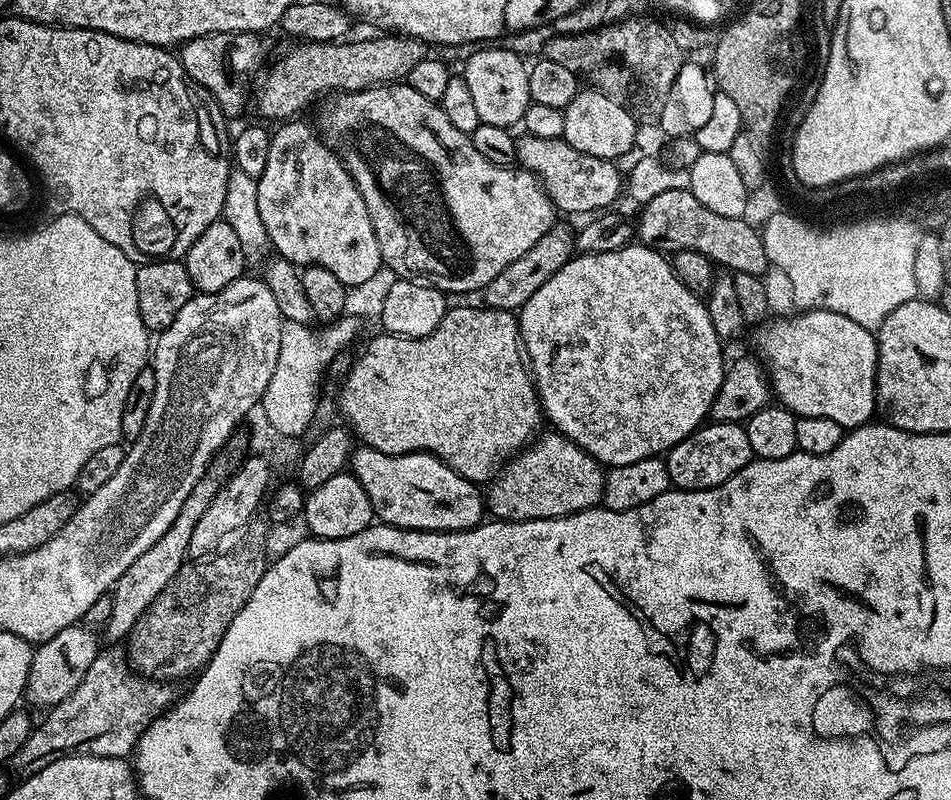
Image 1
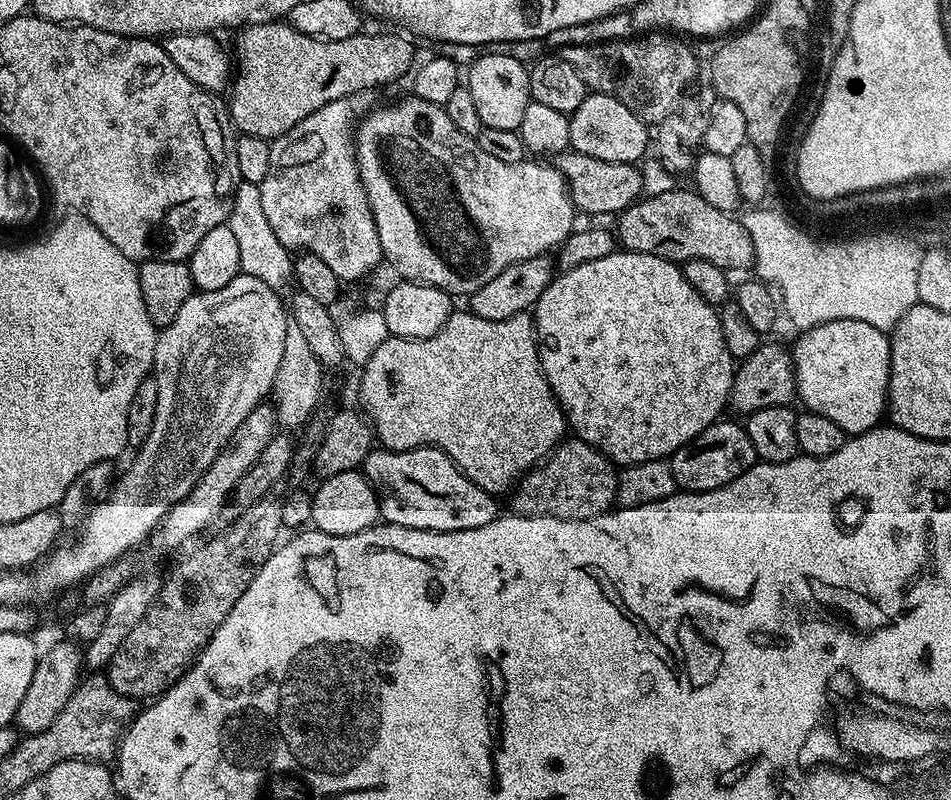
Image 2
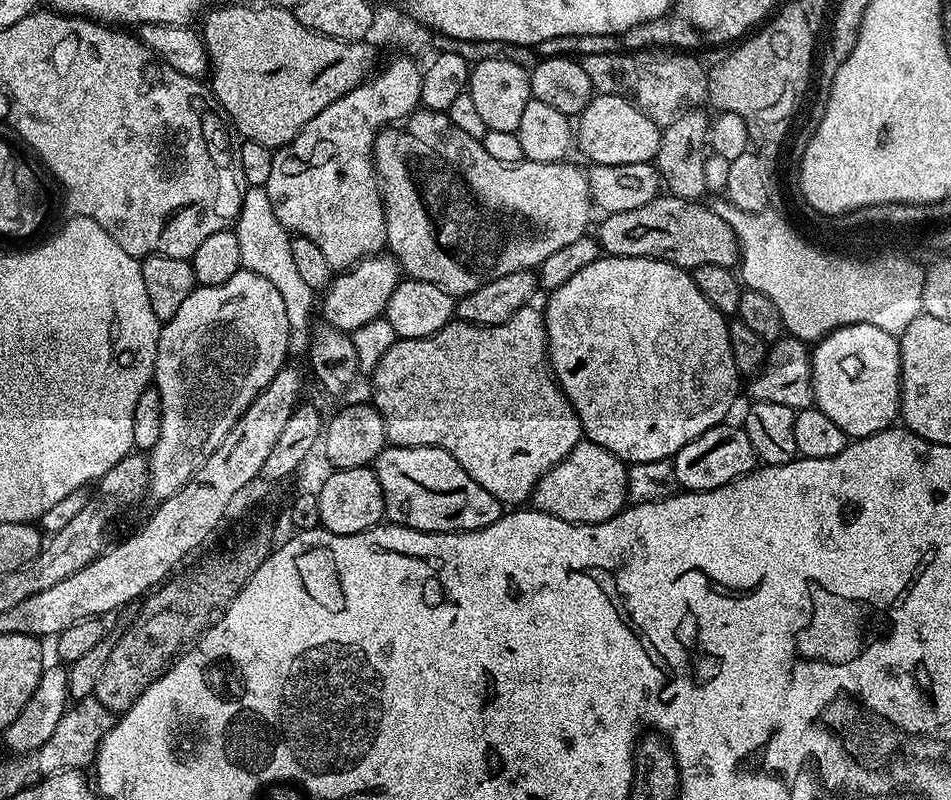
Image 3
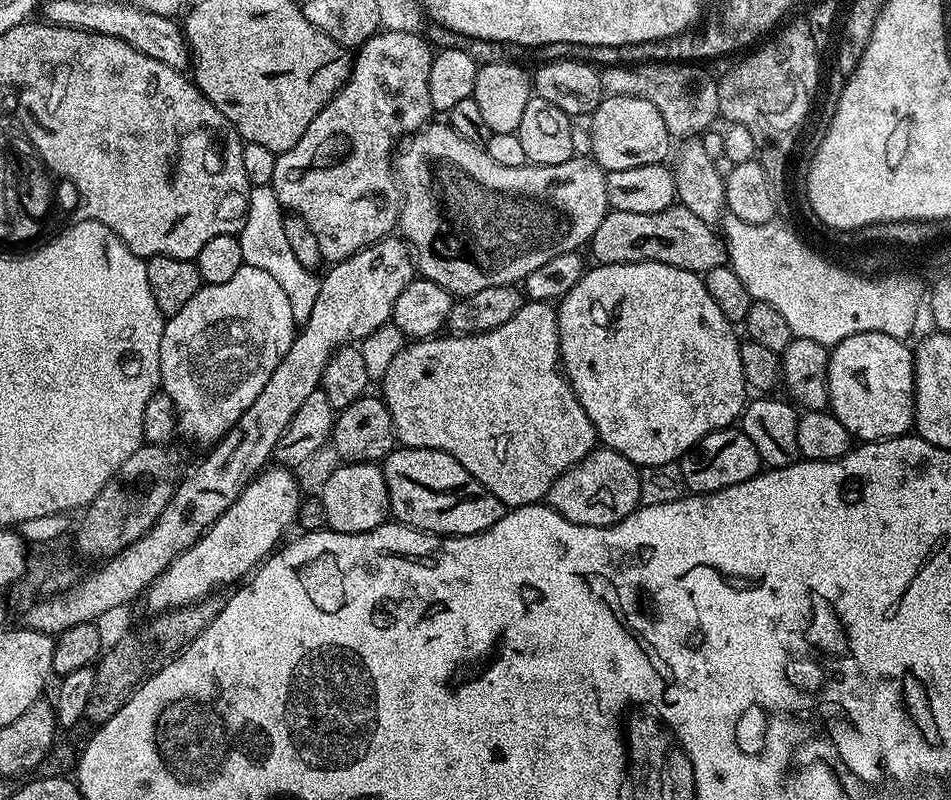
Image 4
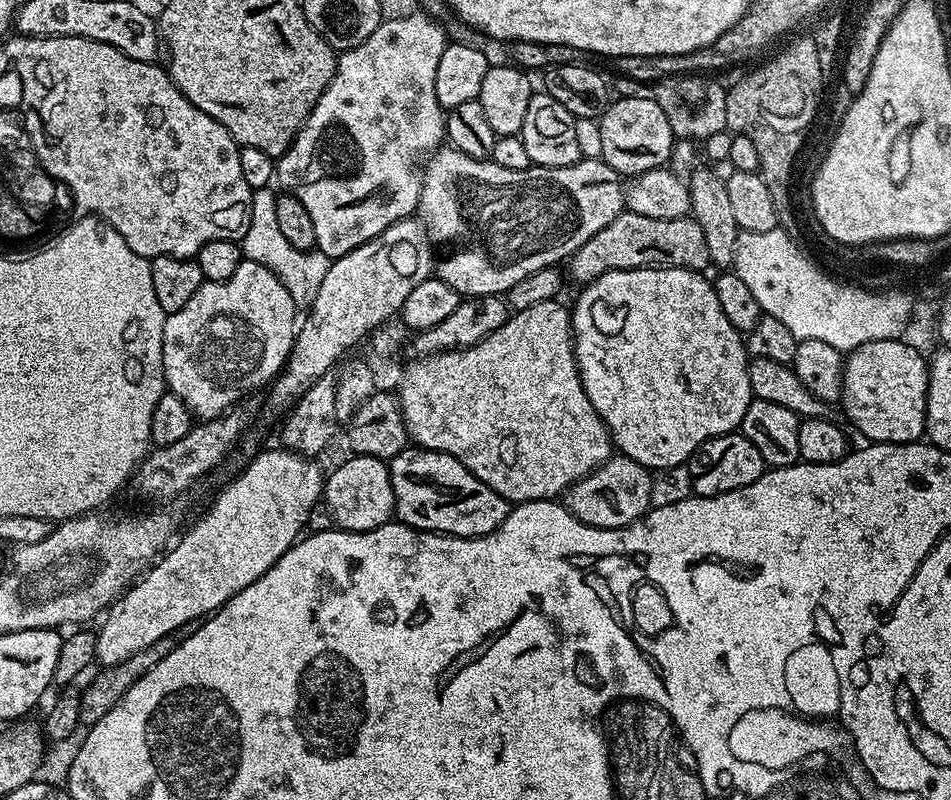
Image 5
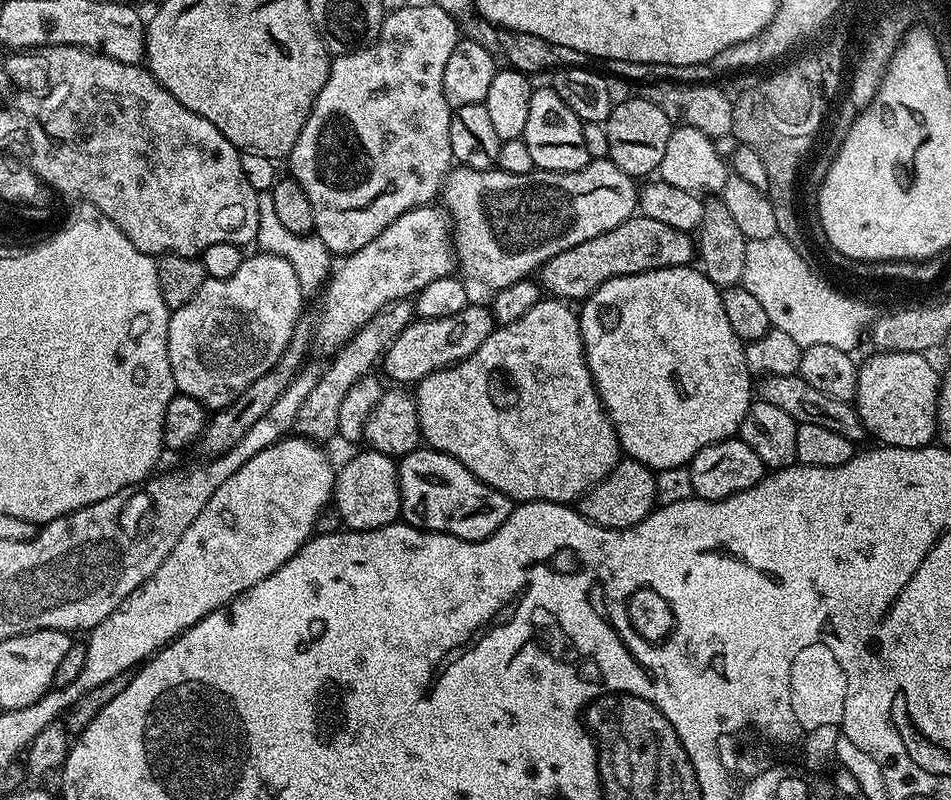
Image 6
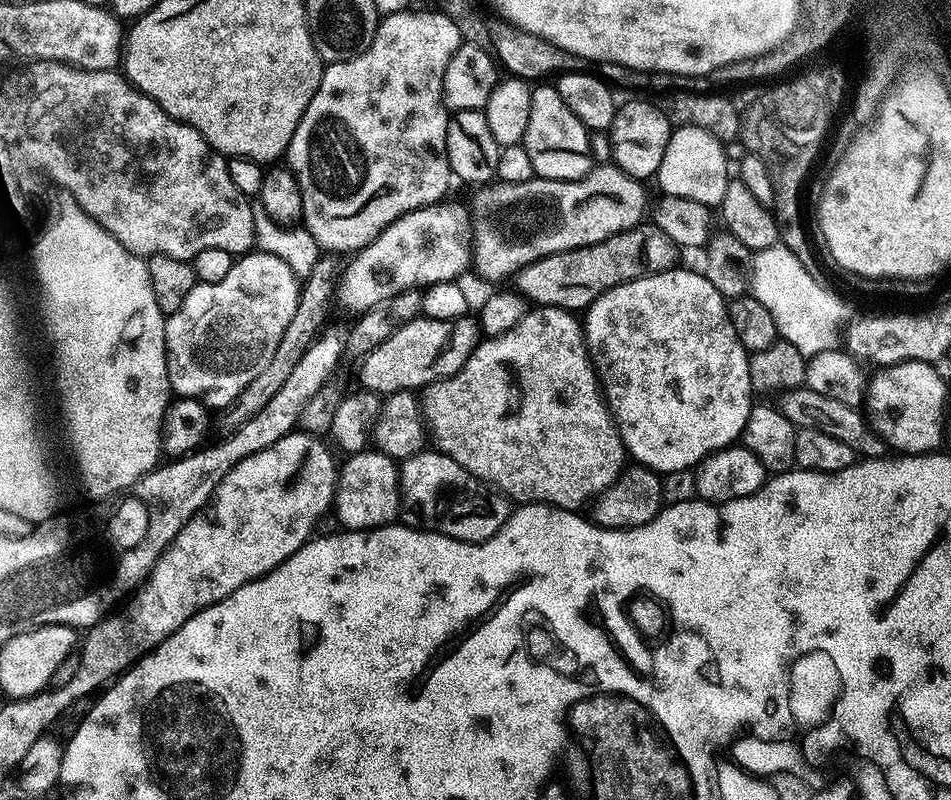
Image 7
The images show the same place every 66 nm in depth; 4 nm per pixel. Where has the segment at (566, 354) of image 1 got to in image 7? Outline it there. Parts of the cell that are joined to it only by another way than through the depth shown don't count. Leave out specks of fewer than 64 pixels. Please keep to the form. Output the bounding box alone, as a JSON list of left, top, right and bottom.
[582,266,754,474]

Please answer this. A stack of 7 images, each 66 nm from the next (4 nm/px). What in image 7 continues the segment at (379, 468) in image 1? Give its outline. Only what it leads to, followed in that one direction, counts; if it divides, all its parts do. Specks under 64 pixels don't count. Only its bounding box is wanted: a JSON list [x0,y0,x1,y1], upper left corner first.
[399,450,514,544]

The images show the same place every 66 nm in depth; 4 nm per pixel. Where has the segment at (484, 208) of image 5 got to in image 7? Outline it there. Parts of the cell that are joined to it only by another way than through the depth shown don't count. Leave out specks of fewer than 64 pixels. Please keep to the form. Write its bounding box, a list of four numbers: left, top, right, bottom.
[474,163,650,280]

